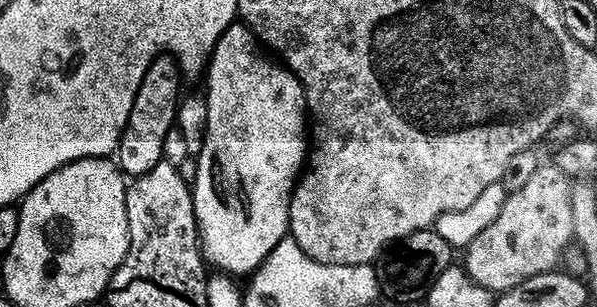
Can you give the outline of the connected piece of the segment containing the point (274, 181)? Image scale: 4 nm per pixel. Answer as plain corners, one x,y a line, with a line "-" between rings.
239,20
222,32
218,44
212,49
206,67
207,78
208,123
204,143
194,158
196,178
190,183
200,249
209,267
216,266
212,268
229,276
248,276
264,263
268,253
288,234
292,188
306,165
310,149
304,88
287,66
265,53
256,35

